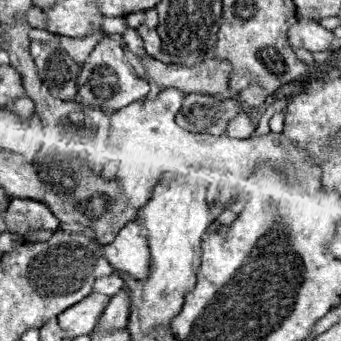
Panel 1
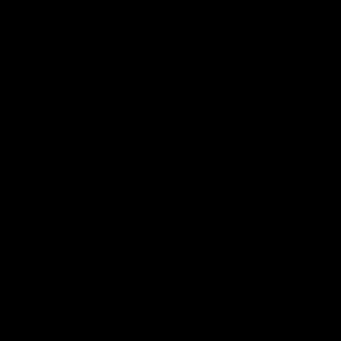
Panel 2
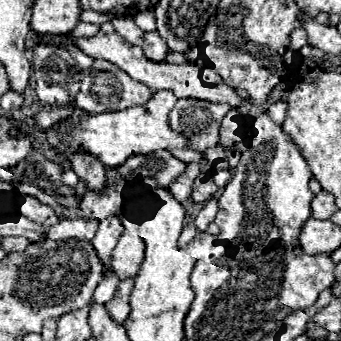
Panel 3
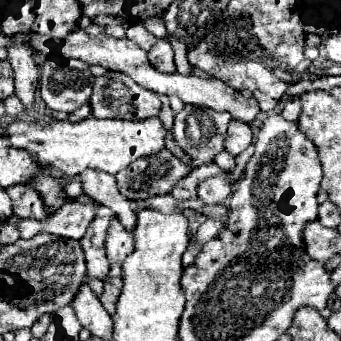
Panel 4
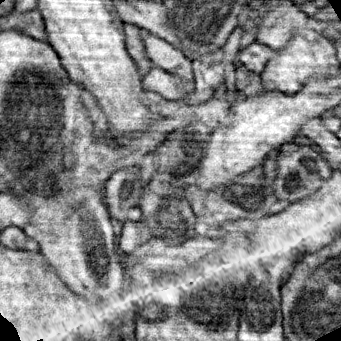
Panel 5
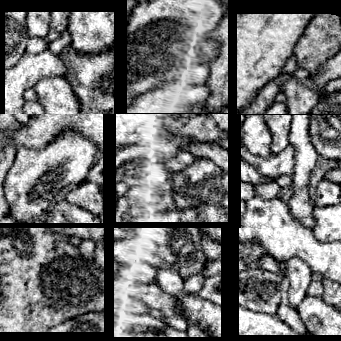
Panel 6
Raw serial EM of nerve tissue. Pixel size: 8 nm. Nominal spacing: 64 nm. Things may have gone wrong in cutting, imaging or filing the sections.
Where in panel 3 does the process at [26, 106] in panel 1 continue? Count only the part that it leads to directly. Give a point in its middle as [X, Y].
[13, 101]

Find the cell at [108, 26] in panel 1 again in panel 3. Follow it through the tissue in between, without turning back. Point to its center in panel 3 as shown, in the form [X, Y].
[96, 18]

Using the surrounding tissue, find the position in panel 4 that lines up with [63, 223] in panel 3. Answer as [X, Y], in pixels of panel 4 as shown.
[54, 218]

